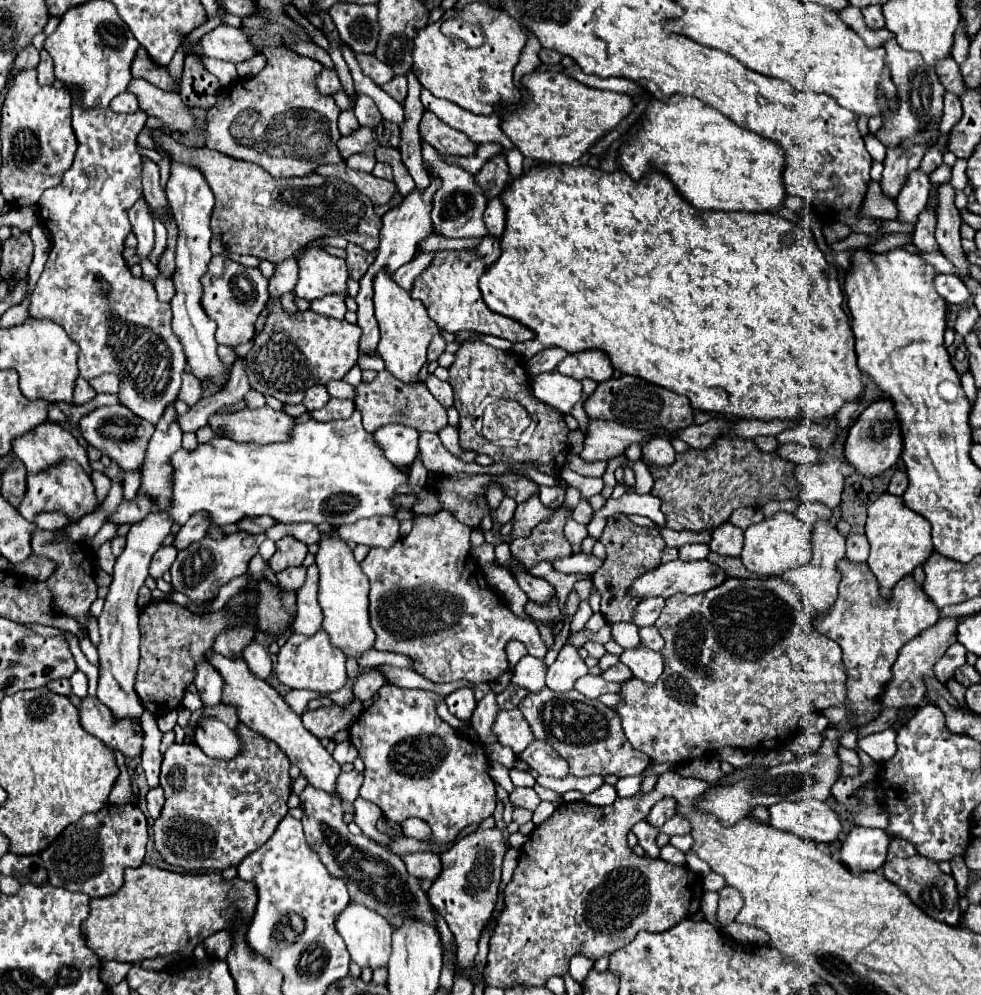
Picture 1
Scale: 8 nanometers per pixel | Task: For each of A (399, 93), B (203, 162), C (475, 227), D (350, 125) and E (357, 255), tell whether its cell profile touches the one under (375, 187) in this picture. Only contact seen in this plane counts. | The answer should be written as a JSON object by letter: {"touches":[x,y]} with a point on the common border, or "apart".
{"A":"apart","B":{"touches":[347,183]},"C":"apart","D":"apart","E":"apart"}

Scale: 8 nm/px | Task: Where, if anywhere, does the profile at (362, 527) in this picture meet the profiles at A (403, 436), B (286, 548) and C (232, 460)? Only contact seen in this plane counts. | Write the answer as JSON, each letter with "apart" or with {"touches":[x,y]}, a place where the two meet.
{"A":"apart","B":"apart","C":{"touches":[364,518]}}

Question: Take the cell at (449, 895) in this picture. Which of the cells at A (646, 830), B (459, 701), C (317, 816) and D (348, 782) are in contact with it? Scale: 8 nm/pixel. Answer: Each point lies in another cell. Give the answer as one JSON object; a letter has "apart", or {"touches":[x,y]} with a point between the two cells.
{"A":"apart","B":"apart","C":{"touches":[431,901]},"D":"apart"}

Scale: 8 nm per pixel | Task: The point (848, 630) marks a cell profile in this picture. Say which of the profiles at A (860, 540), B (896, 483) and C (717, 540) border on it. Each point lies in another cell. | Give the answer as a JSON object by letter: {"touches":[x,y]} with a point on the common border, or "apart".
{"A":{"touches":[853,561]},"B":"apart","C":"apart"}

